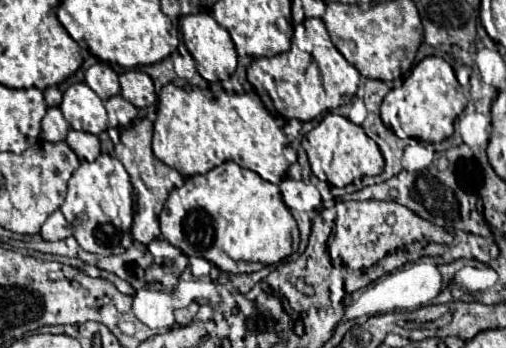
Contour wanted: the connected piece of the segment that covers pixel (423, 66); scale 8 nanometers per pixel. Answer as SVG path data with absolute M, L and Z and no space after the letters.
M428 56L414 66L400 88L392 88L380 106L384 125L399 138L418 138L424 142L442 142L454 132L454 120L466 108L466 96L458 84L452 66L436 56Z

